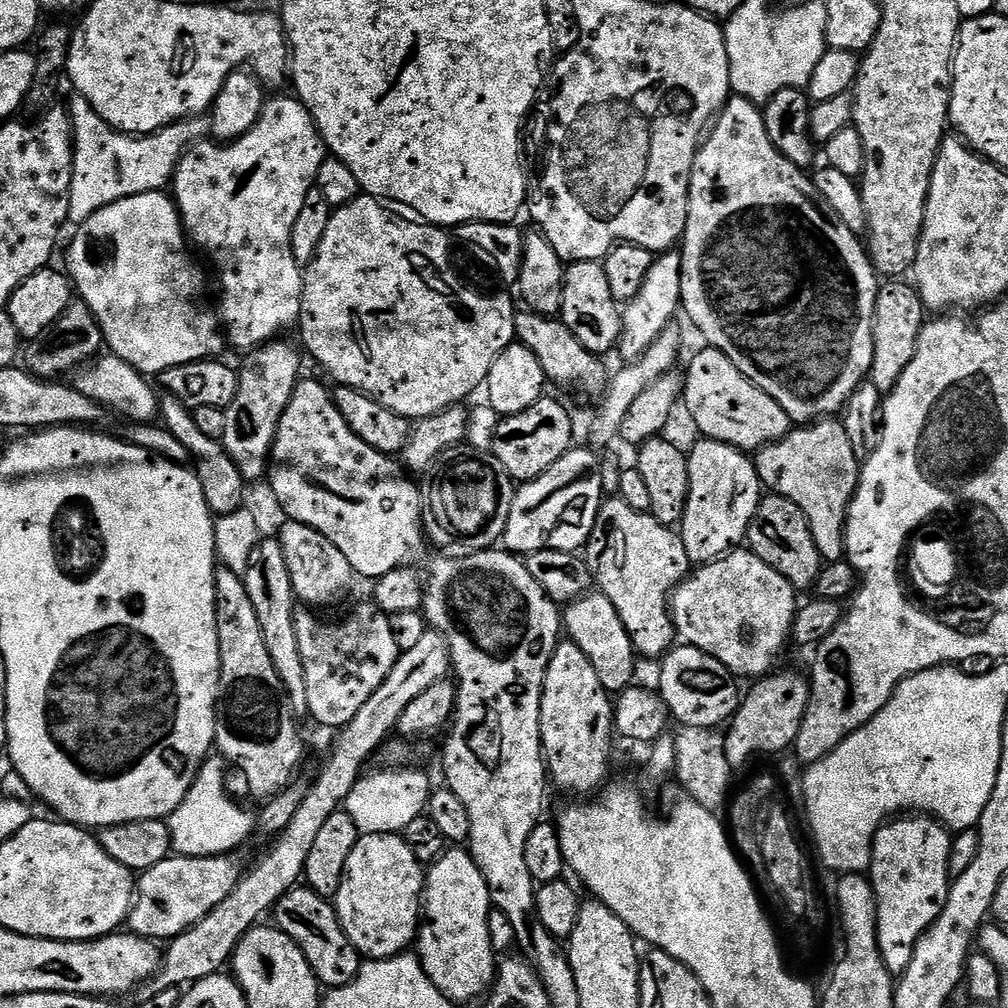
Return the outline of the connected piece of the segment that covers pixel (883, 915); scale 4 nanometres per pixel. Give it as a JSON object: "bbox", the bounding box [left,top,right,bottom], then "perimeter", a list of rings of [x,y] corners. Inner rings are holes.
{"bbox":[870,814,953,974],"perimeter":[[[908,814],[876,831],[872,840],[870,881],[877,902],[877,941],[881,956],[893,974],[904,972],[910,966],[916,943],[938,914],[942,914],[942,906],[946,906],[953,839],[949,829],[927,814]]]}

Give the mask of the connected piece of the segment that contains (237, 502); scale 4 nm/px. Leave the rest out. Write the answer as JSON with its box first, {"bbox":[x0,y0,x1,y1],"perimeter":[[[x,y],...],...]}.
{"bbox":[159,395,246,518],"perimeter":[[[165,395],[160,400],[159,419],[162,421],[163,427],[168,428],[170,434],[174,434],[174,438],[178,438],[178,442],[182,442],[192,452],[194,471],[202,482],[202,490],[206,494],[206,502],[212,508],[213,517],[219,518],[234,514],[235,511],[244,507],[243,494],[246,481],[242,478],[238,466],[234,466],[234,462],[228,451],[224,449],[223,443],[209,438],[198,426],[198,422],[194,422],[192,414],[193,409],[187,408],[177,396]]]}

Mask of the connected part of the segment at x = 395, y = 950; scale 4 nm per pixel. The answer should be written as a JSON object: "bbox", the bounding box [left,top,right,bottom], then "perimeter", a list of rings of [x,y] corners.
{"bbox":[334,834,426,960],"perimeter":[[[370,834],[361,836],[350,850],[350,862],[342,886],[334,898],[334,907],[346,938],[350,938],[361,957],[389,960],[409,951],[422,923],[422,897],[426,883],[425,869],[406,846],[403,835]]]}

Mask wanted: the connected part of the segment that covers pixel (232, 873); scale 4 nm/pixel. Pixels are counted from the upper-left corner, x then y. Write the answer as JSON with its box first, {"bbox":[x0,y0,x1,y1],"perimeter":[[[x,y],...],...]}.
{"bbox":[130,854,242,942],"perimeter":[[[232,854],[223,856],[181,856],[169,855],[168,859],[158,862],[150,870],[142,873],[138,880],[138,887],[134,892],[134,903],[130,913],[130,928],[135,935],[147,936],[153,942],[171,941],[173,936],[181,936],[186,929],[192,928],[210,910],[214,910],[234,891],[242,875],[242,868]]]}

